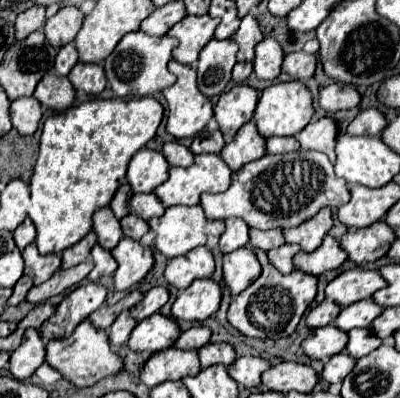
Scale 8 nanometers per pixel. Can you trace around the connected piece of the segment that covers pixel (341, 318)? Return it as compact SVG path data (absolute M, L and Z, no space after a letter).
M373 299L357 301L357 303L341 309L341 313L333 321L333 325L339 327L341 331L351 331L355 327L369 327L367 323L371 323L381 311L383 309L379 305L375 305Z

